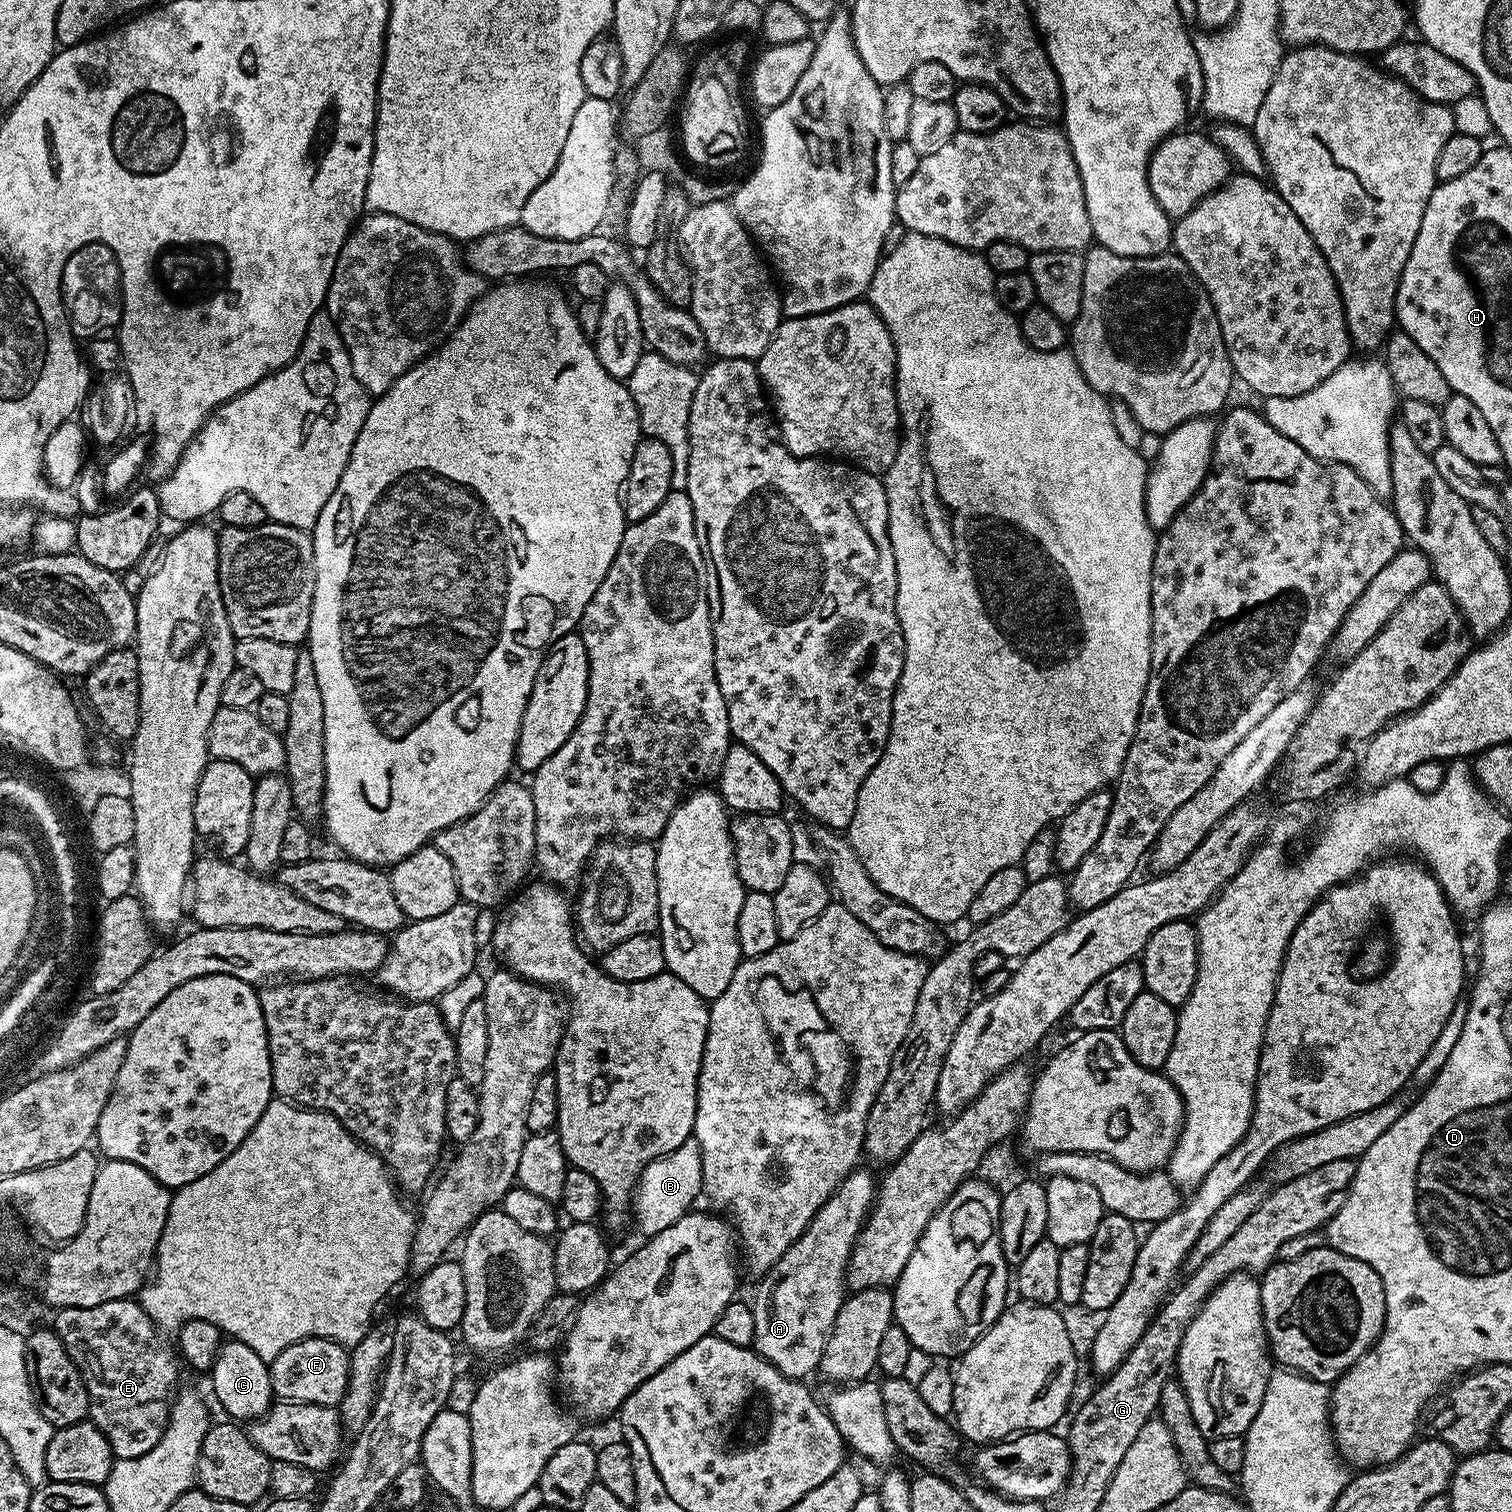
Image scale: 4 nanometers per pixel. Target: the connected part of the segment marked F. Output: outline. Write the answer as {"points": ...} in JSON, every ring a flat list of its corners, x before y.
{"points":[[317,1336,286,1346,270,1361,273,1393,284,1402,336,1408,347,1392,349,1353,344,1345]]}

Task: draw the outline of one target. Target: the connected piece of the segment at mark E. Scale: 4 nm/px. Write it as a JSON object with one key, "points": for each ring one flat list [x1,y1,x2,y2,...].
{"points":[[135,1299,111,1300,102,1306,89,1308,62,1308,55,1313,56,1337,66,1346,66,1354,78,1366,88,1395,88,1420,110,1442,116,1460,129,1460,154,1450,168,1425,170,1401,177,1395,176,1383,180,1380,181,1361,173,1345,160,1337,161,1329,146,1314]]}

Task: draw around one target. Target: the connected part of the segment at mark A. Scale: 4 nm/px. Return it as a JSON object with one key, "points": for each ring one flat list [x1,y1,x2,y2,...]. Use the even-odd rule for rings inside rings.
{"points":[[861,1170,852,1171,840,1183,832,1196,816,1211,810,1226,800,1237,778,1258,778,1262,768,1272,764,1273,756,1288,756,1300,751,1301,754,1314,754,1342,752,1348,756,1355,769,1360,778,1371,789,1380,803,1381,804,1376,815,1373,820,1367,820,1359,828,1341,828,1331,832,1328,834,1318,846,1299,846,1273,848,1259,856,1239,860,1237,860,1229,864,1227,872,1202,876,1199,878,1187,877,1177]]}

